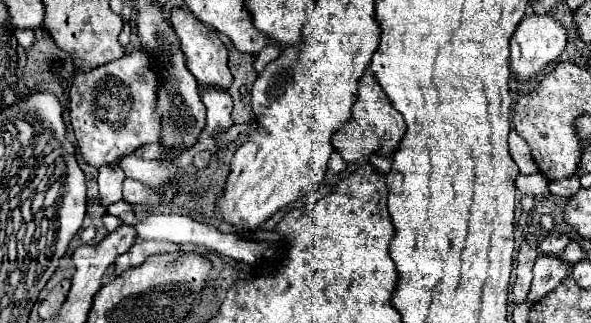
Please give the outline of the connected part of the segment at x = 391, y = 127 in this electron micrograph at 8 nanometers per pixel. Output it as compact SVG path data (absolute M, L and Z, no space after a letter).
M367 71L359 81L359 99L353 105L351 119L347 121L347 125L337 129L337 133L333 133L333 147L341 153L341 157L347 163L357 161L361 157L369 157L373 153L389 155L397 149L405 129L407 129L407 125L405 125L401 113L397 109L393 109L385 91L381 89L381 85L377 85L377 77L373 77L373 73Z

